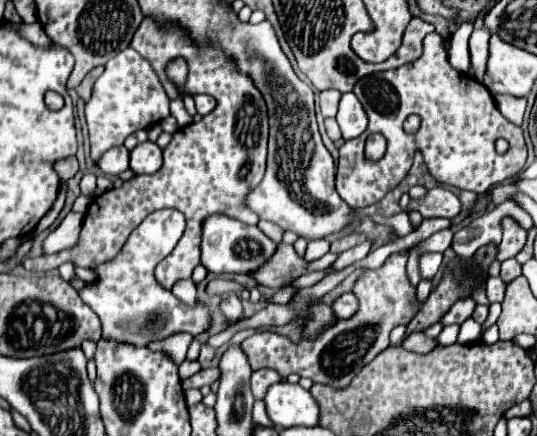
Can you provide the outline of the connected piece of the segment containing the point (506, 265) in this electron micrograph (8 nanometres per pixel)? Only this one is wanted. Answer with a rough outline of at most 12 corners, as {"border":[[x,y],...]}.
{"border":[[517,260],[501,264],[501,280],[505,284],[521,276],[521,264]]}

